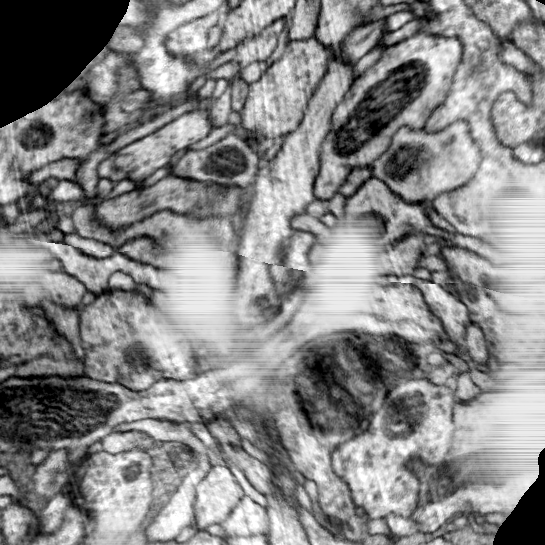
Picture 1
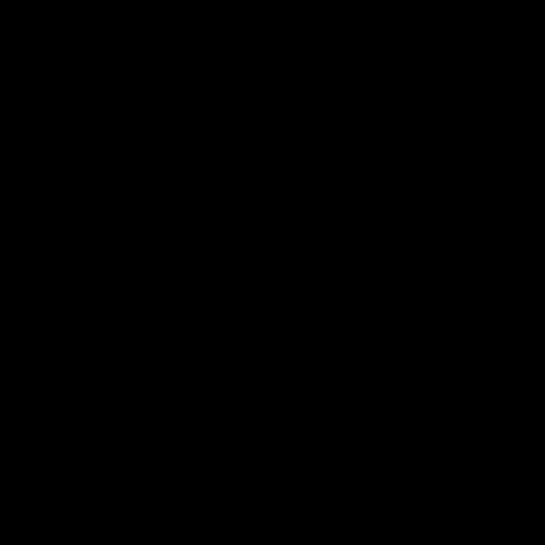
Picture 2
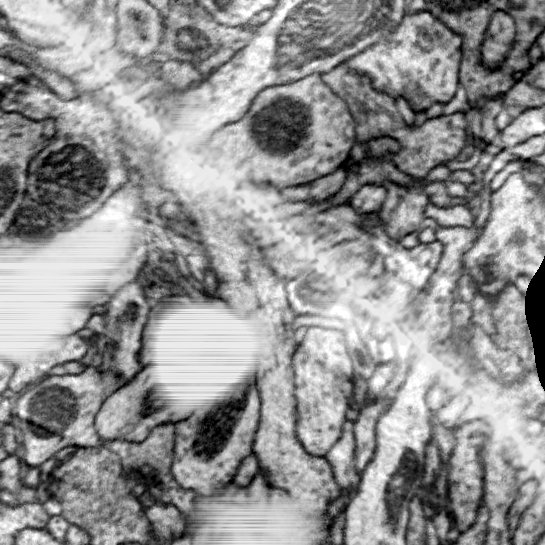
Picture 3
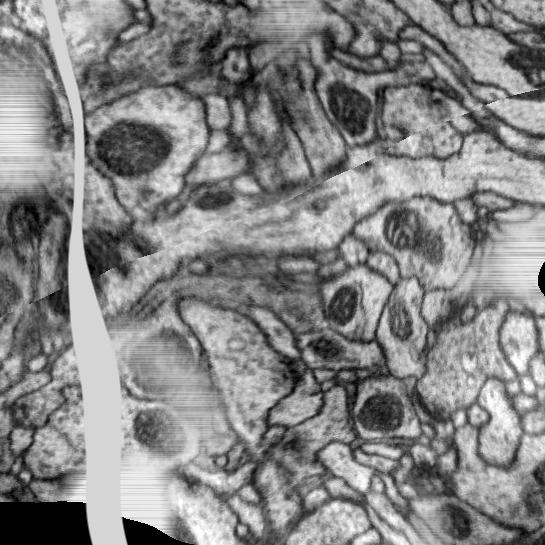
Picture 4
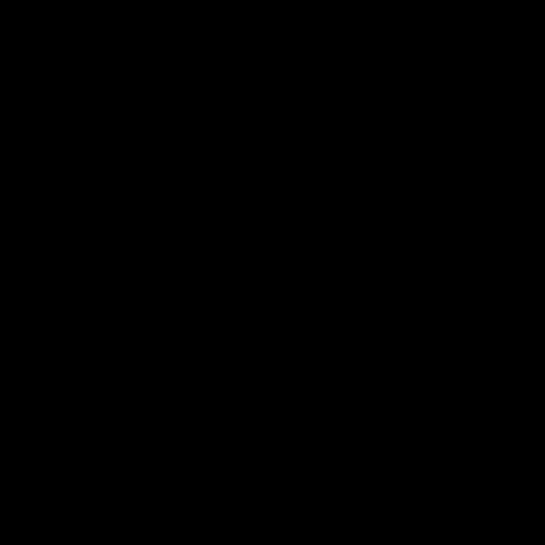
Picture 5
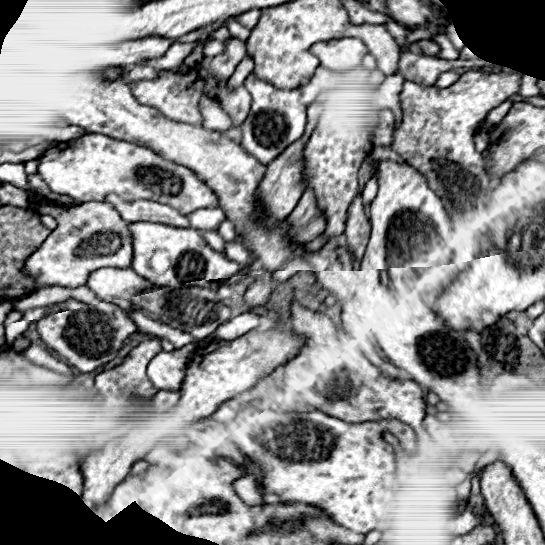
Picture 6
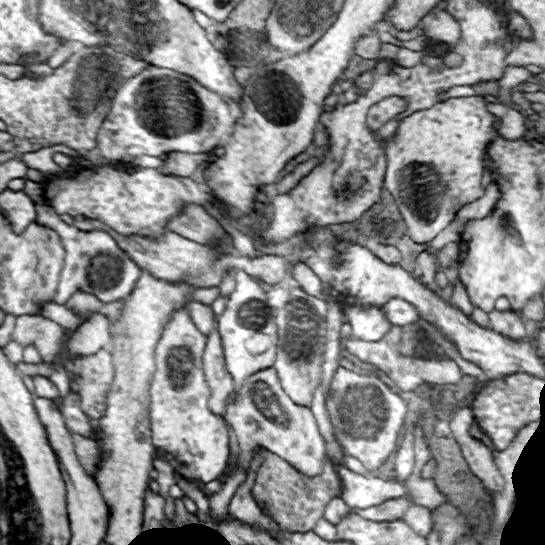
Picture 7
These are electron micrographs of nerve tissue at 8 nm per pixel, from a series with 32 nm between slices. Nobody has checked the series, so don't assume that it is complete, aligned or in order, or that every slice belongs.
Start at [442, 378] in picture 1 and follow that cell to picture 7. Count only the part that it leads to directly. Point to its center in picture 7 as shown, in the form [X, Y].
[425, 268]

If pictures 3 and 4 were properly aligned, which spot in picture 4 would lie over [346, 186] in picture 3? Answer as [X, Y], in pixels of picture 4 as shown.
[221, 91]

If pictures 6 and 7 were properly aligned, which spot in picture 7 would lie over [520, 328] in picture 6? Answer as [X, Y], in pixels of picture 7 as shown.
[219, 29]

